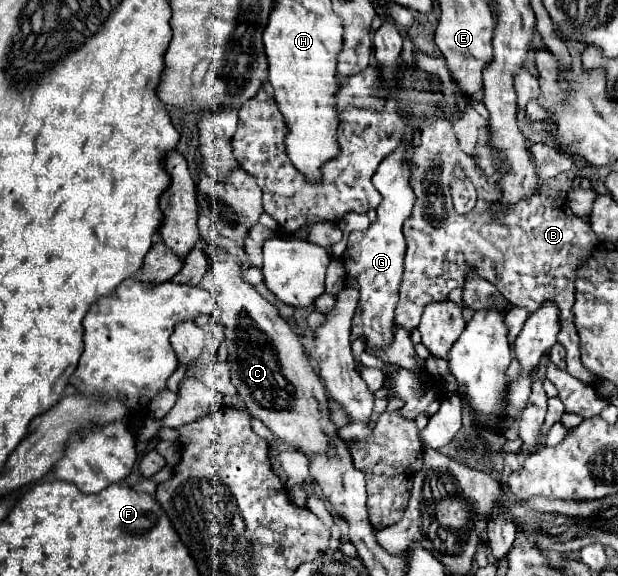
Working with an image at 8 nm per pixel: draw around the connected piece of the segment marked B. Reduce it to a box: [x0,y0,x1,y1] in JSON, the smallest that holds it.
[395,119,599,385]

